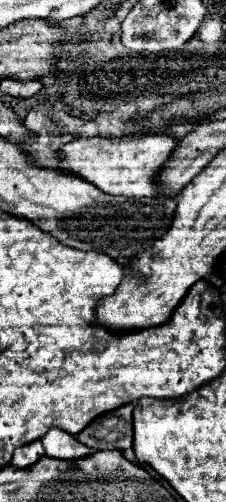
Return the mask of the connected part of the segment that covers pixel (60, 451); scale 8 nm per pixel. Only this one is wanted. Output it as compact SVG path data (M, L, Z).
M48 429L48 433L40 439L46 455L54 457L54 459L80 459L92 451L88 451L88 447L84 447L74 435L62 431L62 429Z

